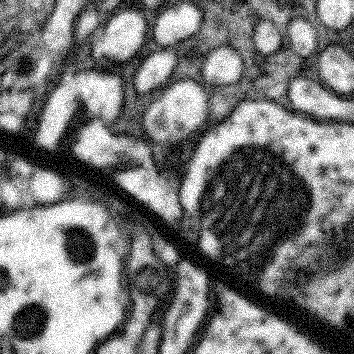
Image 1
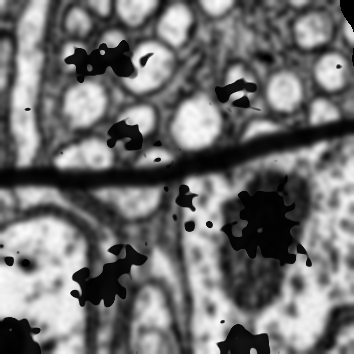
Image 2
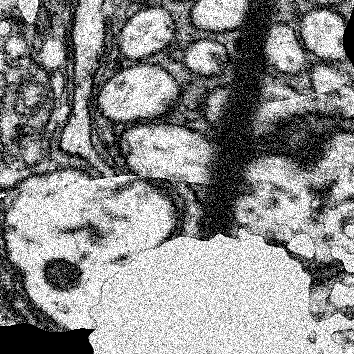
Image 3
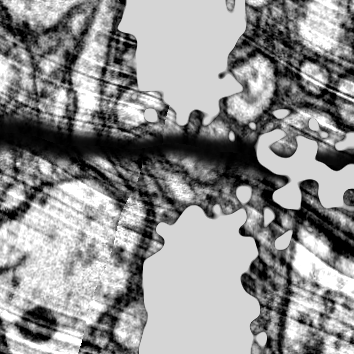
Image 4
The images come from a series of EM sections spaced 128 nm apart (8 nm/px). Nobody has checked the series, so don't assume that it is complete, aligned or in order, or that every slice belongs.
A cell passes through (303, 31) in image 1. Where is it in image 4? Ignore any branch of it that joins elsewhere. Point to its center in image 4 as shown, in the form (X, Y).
(353, 105)

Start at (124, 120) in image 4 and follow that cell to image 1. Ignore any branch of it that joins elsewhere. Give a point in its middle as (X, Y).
(125, 33)

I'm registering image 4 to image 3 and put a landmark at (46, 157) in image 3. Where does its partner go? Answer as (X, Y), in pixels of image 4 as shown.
(52, 165)

